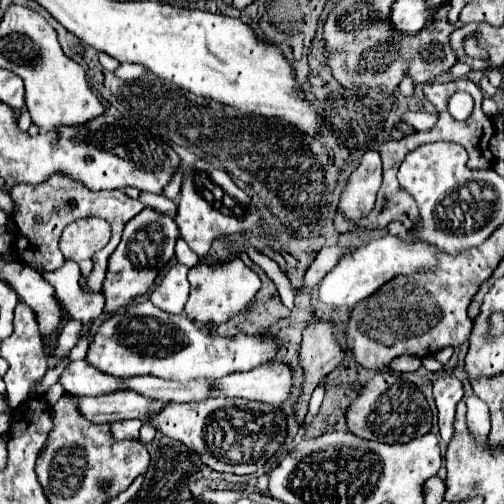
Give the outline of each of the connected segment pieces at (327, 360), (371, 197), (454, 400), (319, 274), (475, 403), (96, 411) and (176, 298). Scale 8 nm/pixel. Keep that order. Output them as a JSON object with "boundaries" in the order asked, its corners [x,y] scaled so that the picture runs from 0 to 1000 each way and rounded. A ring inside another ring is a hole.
{"boundaries":[[[[629,637],[629,645],[601,657],[601,677],[593,685],[593,724],[601,732],[605,756],[593,764],[597,784],[577,804],[589,839],[597,843],[621,772],[637,760],[637,752],[657,740],[681,716],[681,692],[661,673],[661,645]]],[[[728,300],[712,331],[692,347],[677,383],[677,419],[685,431],[712,435],[744,407],[748,379],[756,371],[756,312],[748,300]]],[[[883,744],[859,756],[859,792],[871,812],[871,855],[883,879],[899,867],[899,827],[915,788],[919,788],[919,764],[907,748]]],[[[665,486],[665,490],[641,490],[641,494],[629,502],[625,518],[617,522],[617,530],[609,534],[597,575],[607,577],[631,565],[637,554],[645,550],[645,542],[653,542],[653,534],[665,526],[665,518],[673,518],[673,510],[677,510],[681,502],[685,502],[685,494],[677,494],[673,486]]],[[[935,784],[927,792],[927,851],[946,883],[958,883],[966,875],[972,849],[972,815],[966,802],[950,796],[946,784]]],[[[224,776],[200,788],[145,788],[153,796],[157,819],[192,843],[204,839],[228,839],[248,831],[292,831],[296,819],[323,812],[327,800],[319,796],[296,796],[264,776]]],[[[359,522],[339,526],[331,546],[323,546],[323,554],[300,577],[296,597],[304,605],[315,605],[331,621],[363,621],[367,597],[375,589],[371,542],[375,542],[371,526],[359,526]]]]}

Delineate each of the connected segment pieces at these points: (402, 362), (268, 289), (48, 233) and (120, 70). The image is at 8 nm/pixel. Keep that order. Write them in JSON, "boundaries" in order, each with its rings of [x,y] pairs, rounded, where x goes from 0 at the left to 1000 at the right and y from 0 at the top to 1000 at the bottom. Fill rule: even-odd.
{"boundaries":[[[[788,708],[776,716],[776,736],[827,736],[835,728],[835,712],[827,708]]],[[[478,500],[474,510],[518,550],[518,558],[526,562],[526,569],[514,573],[510,597],[506,597],[510,605],[506,605],[506,613],[502,613],[498,621],[490,621],[486,629],[482,629],[482,625],[462,629],[462,637],[454,637],[450,645],[431,649],[431,653],[423,657],[423,665],[442,665],[442,669],[462,669],[462,665],[474,665],[474,661],[486,661],[486,665],[530,665],[538,645],[546,645],[554,633],[573,629],[573,613],[558,601],[554,581],[550,581],[550,569],[546,569],[546,562],[530,550],[530,542],[514,534],[508,524],[498,518],[488,500]]],[[[117,343],[97,355],[89,355],[81,367],[30,367],[22,379],[26,407],[30,407],[30,442],[34,442],[34,478],[30,478],[30,514],[73,534],[77,542],[105,538],[109,530],[125,526],[125,506],[117,498],[117,470],[121,458],[157,431],[196,427],[204,431],[220,454],[220,478],[212,490],[204,490],[196,502],[185,506],[185,538],[169,554],[169,569],[181,569],[185,577],[204,573],[212,514],[228,498],[232,482],[240,478],[244,446],[264,435],[280,415],[288,411],[276,395],[260,395],[240,375],[216,375],[216,379],[181,379],[177,371],[161,367],[161,359],[145,359],[137,347]],[[117,371],[117,375],[109,375]]],[[[240,125],[232,137],[228,137],[228,149],[248,157],[248,161],[260,161],[260,157],[272,157],[280,153],[288,141],[284,129],[264,129],[264,125]]]]}

